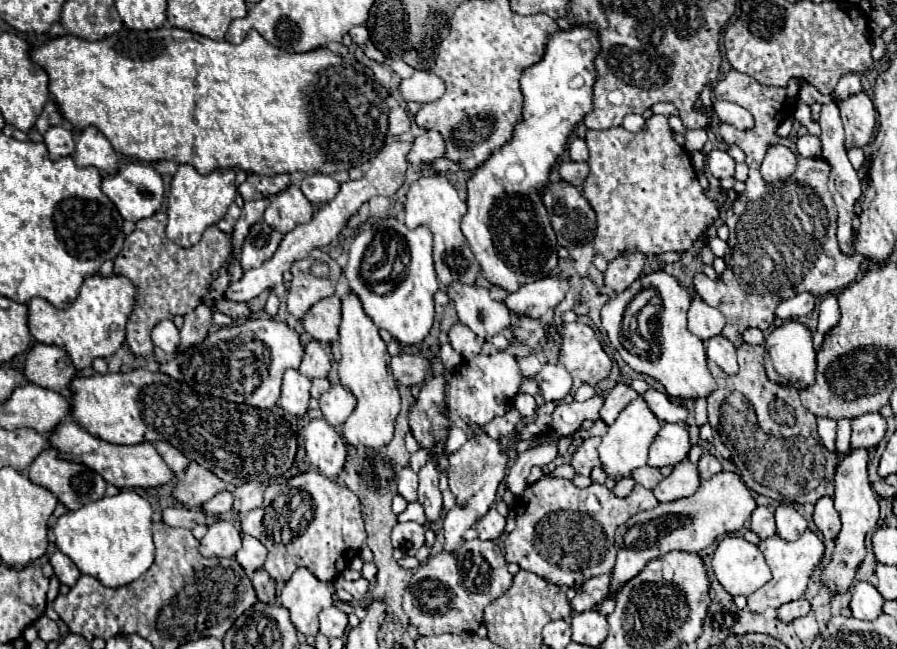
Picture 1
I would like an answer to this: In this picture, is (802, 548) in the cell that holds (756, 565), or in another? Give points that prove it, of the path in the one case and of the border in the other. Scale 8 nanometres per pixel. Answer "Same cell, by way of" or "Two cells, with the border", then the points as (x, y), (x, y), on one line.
Two cells, with the border (747, 597), (772, 580), (770, 567), (758, 545)

